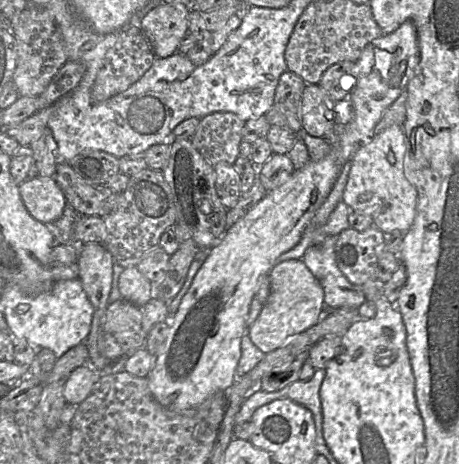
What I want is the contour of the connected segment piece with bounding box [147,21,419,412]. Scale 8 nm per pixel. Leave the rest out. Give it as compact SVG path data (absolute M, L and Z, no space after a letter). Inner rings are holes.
M406 21L394 32L382 34L373 40L364 48L355 64L357 85L347 90L350 92L354 117L343 128L338 142L331 143L330 152L321 160L309 160L301 169L294 170L284 184L267 192L244 217L227 229L222 239L208 250L207 258L183 296L176 313L169 316L169 333L155 353L153 368L147 376L150 392L162 406L176 412L186 411L200 405L215 392L225 392L236 381L236 368L241 357L241 339L247 334L246 319L259 279L268 275L281 254L292 249L300 241L306 227L329 196L344 164L351 161L352 155L360 145L367 144L374 138L374 128L385 111L403 91L406 91L407 84L416 74L419 64L419 46L414 24Z

